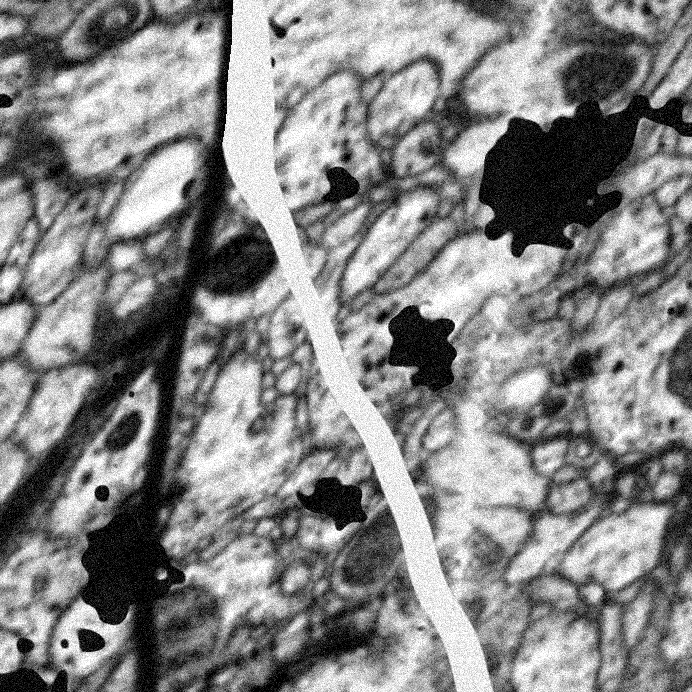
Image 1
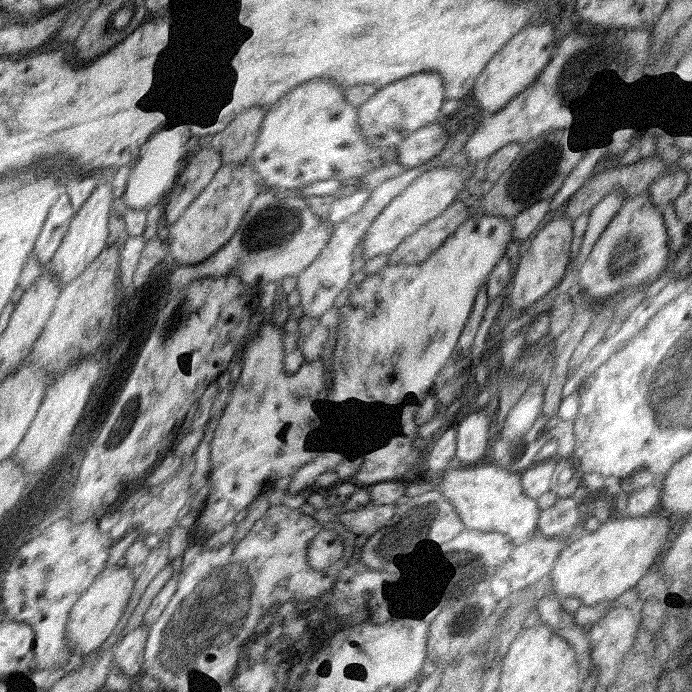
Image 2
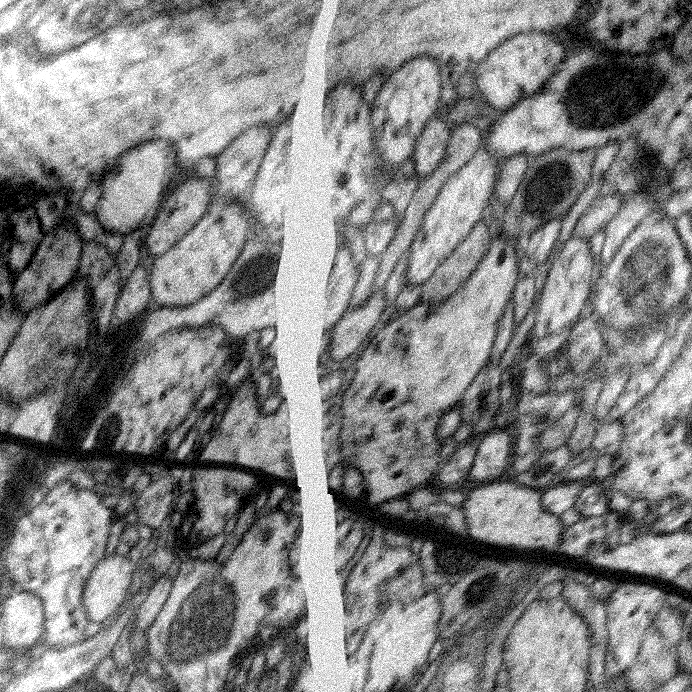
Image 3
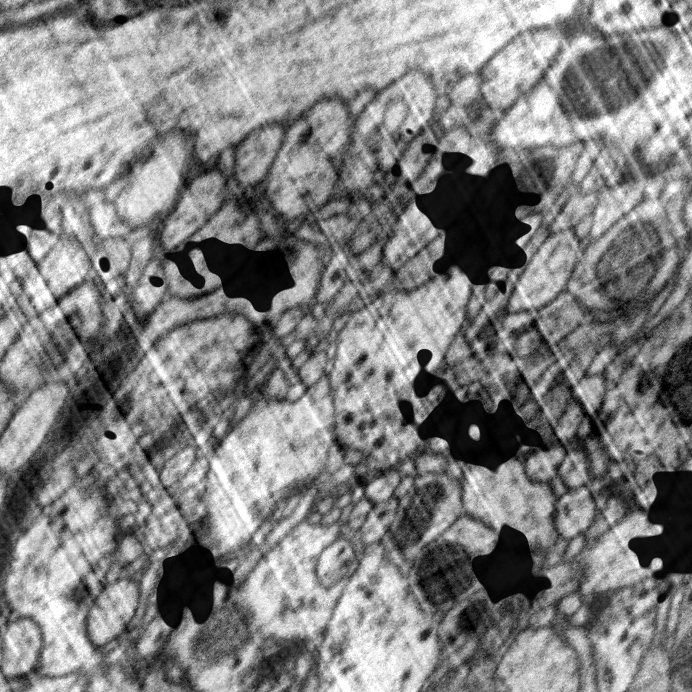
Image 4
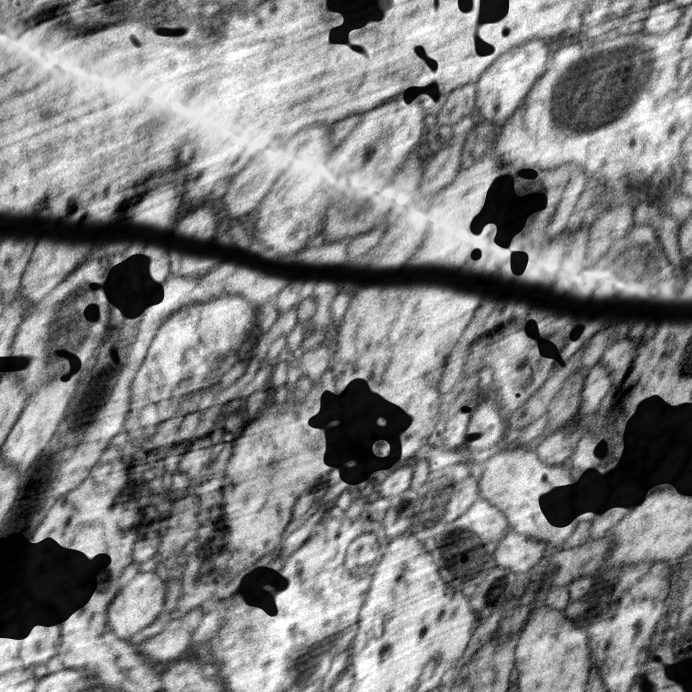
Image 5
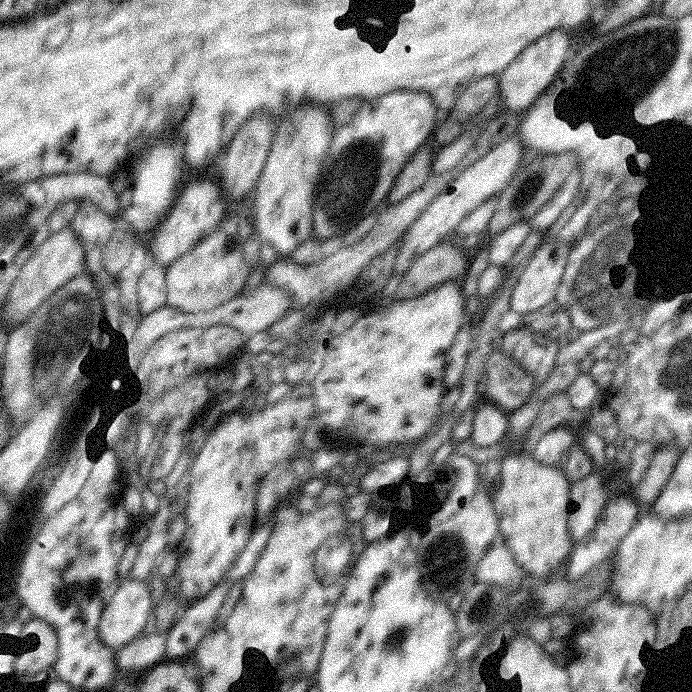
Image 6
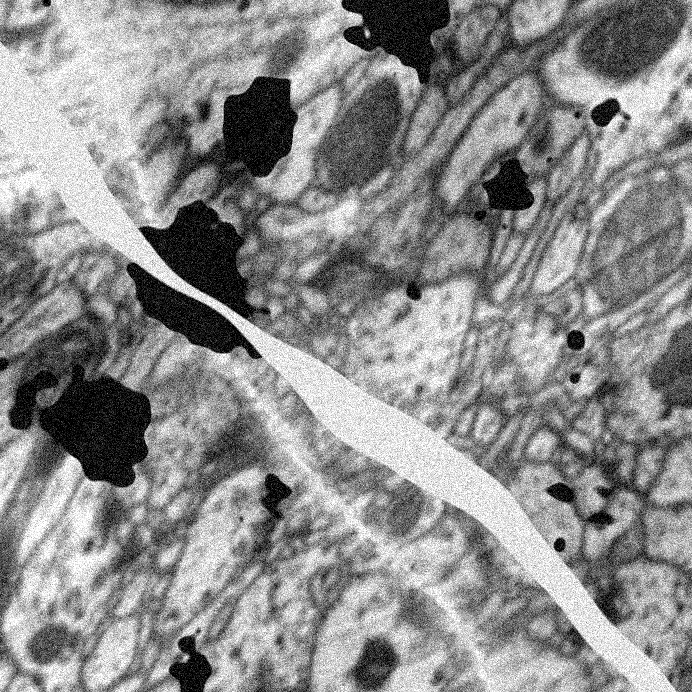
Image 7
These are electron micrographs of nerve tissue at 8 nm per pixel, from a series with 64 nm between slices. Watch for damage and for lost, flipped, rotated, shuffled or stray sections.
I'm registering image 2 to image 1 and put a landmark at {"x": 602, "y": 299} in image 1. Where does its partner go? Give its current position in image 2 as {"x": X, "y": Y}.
{"x": 596, "y": 308}

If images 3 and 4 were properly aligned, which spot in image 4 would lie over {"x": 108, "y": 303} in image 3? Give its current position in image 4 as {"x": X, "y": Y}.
{"x": 119, "y": 296}

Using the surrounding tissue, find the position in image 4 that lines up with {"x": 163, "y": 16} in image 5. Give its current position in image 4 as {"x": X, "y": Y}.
{"x": 181, "y": 4}

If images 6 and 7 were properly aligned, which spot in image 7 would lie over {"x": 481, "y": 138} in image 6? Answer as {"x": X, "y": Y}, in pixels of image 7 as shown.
{"x": 487, "y": 72}

